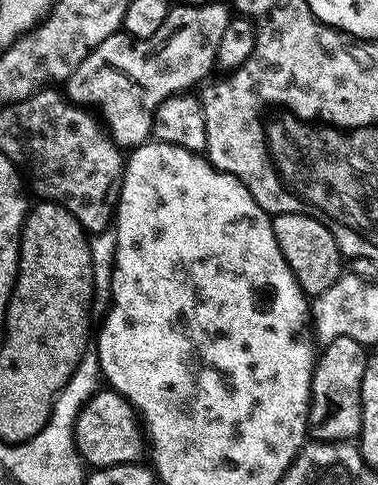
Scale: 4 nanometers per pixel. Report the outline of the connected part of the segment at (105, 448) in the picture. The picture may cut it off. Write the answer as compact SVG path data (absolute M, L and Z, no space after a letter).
M99 390L81 408L75 439L84 463L94 469L138 463L142 459L141 451L147 448L147 436L137 409L127 398L112 390Z

